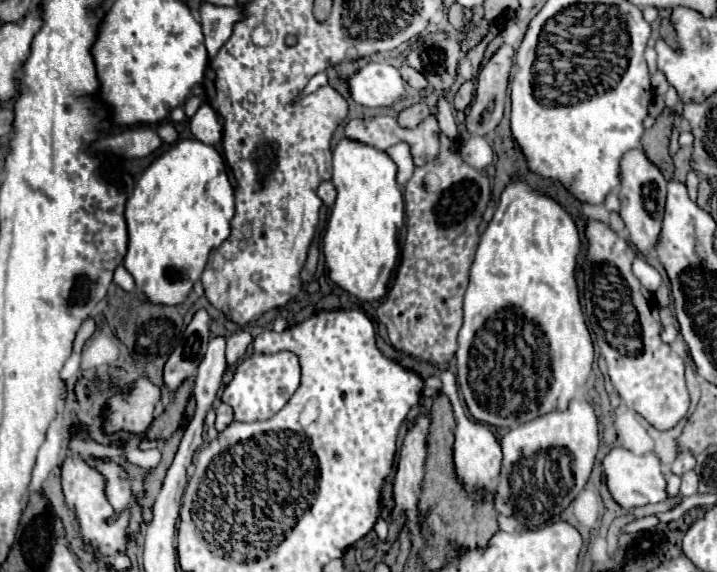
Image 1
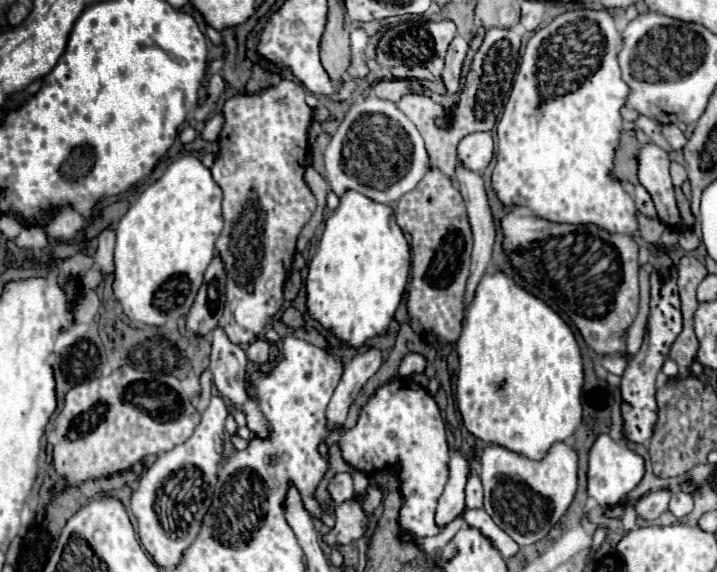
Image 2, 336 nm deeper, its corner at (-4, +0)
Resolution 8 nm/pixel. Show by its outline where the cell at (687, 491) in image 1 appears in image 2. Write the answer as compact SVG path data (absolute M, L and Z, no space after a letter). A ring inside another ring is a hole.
M678 490L678 494L672 496L670 500L670 512L676 516L676 518L684 518L692 512L694 508L694 498L692 494L682 494L682 490Z

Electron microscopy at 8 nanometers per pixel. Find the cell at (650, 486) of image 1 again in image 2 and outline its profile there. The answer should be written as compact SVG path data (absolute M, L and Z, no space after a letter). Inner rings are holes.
M600 434L590 450L588 458L588 496L594 498L600 506L614 506L626 494L630 494L644 478L644 458L612 440L608 434Z

